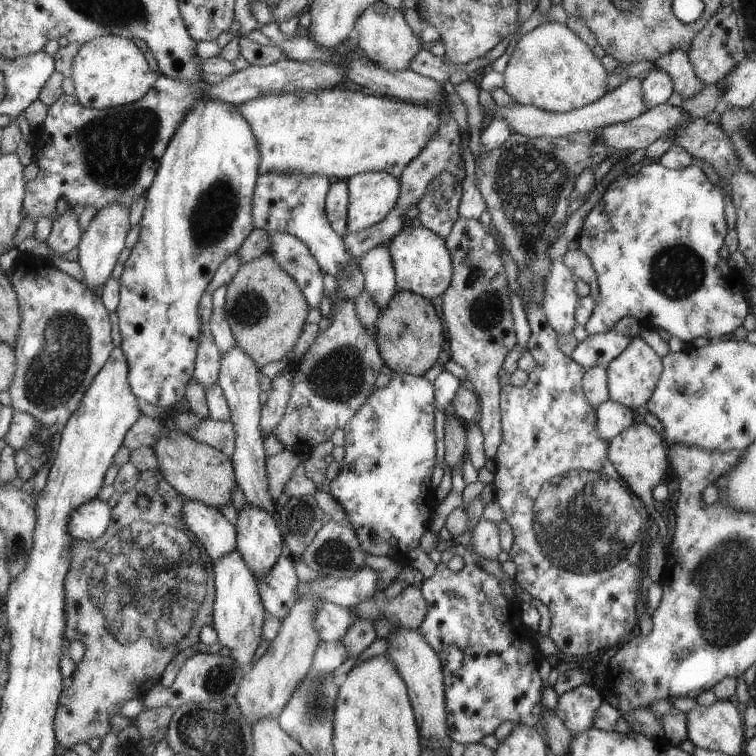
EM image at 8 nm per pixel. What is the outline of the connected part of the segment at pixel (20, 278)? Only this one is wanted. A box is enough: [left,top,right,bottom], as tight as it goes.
[8,258,112,428]

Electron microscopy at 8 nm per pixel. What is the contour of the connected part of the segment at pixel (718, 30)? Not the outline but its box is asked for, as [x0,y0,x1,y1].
[686,6,746,85]

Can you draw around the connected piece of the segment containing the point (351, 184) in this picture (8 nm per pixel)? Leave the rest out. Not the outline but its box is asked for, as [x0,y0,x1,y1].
[346,171,400,233]

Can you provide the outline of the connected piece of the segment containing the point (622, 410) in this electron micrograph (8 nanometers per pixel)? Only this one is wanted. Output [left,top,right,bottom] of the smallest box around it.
[596,399,635,440]

